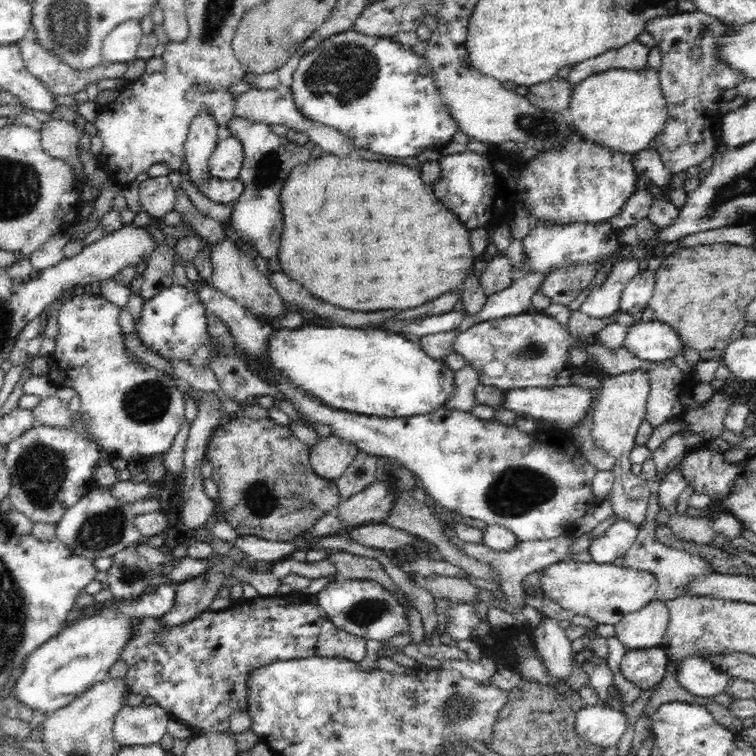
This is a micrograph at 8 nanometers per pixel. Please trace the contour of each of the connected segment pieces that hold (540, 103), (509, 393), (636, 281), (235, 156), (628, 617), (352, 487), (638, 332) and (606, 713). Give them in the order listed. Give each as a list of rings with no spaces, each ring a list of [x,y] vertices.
[[[553,79],[528,88],[525,97],[534,107],[561,113],[569,108],[574,86],[564,79]]]
[[[577,385],[572,386],[544,386],[505,389],[502,394],[502,404],[498,409],[511,410],[514,414],[524,414],[536,420],[550,421],[562,429],[569,431],[578,424],[584,416],[596,396],[590,393],[588,388]]]
[[[650,269],[639,271],[624,287],[619,304],[620,312],[636,314],[648,308],[648,302],[654,292],[654,272]]]
[[[237,139],[220,140],[208,160],[210,173],[222,181],[236,181],[243,165],[243,144]]]
[[[655,599],[647,603],[640,611],[631,614],[624,614],[618,624],[614,624],[616,637],[627,649],[642,649],[648,647],[658,647],[665,635],[666,628],[670,622],[670,612],[667,610],[665,602]]]
[[[359,452],[344,474],[333,480],[338,487],[340,501],[348,500],[376,480],[378,457]]]
[[[656,320],[634,321],[626,331],[624,347],[634,356],[650,362],[672,360],[686,348],[672,326]]]
[[[586,705],[577,712],[574,728],[584,742],[606,749],[616,746],[622,738],[628,728],[628,718],[615,705]]]

